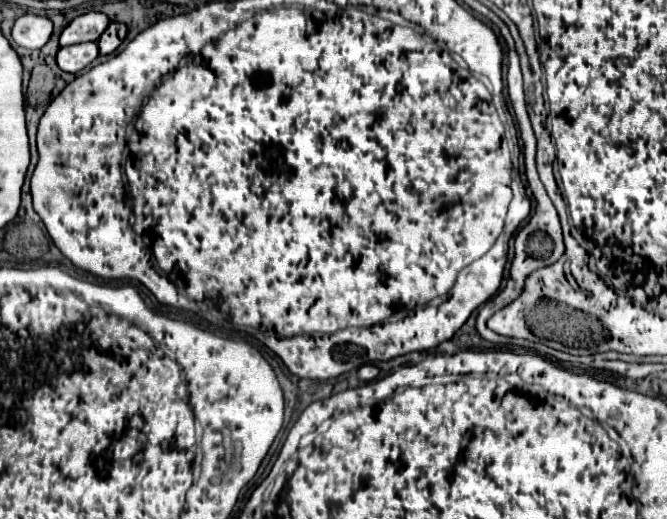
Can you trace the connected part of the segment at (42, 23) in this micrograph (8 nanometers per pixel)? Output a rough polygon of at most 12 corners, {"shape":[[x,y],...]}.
{"shape":[[22,14],[12,38],[28,50],[42,48],[52,36],[52,20]]}

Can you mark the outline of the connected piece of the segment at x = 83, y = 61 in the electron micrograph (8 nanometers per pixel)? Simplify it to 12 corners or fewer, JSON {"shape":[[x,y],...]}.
{"shape":[[96,42],[58,50],[56,62],[64,72],[78,74],[98,58]]}

